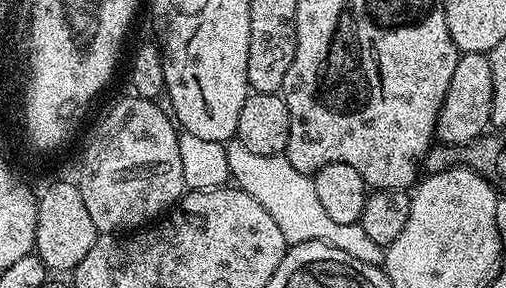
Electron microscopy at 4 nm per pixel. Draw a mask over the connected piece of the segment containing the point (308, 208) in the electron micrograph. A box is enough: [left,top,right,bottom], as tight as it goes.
[226,138,385,267]

